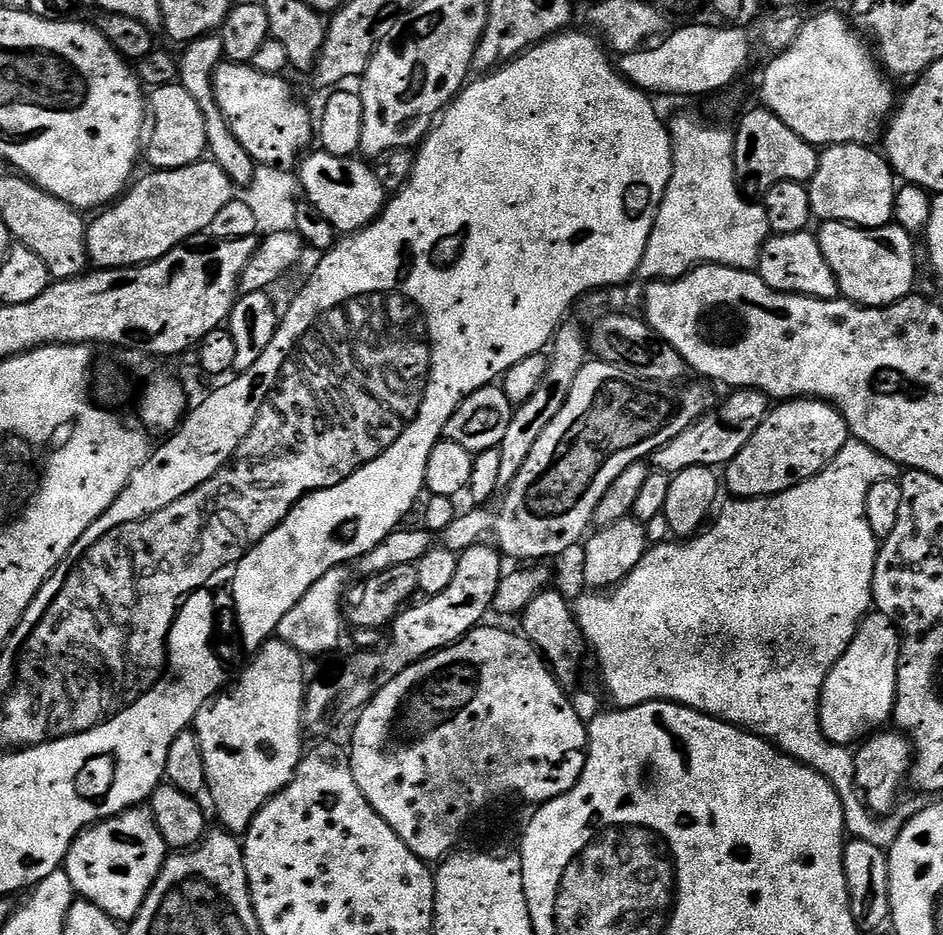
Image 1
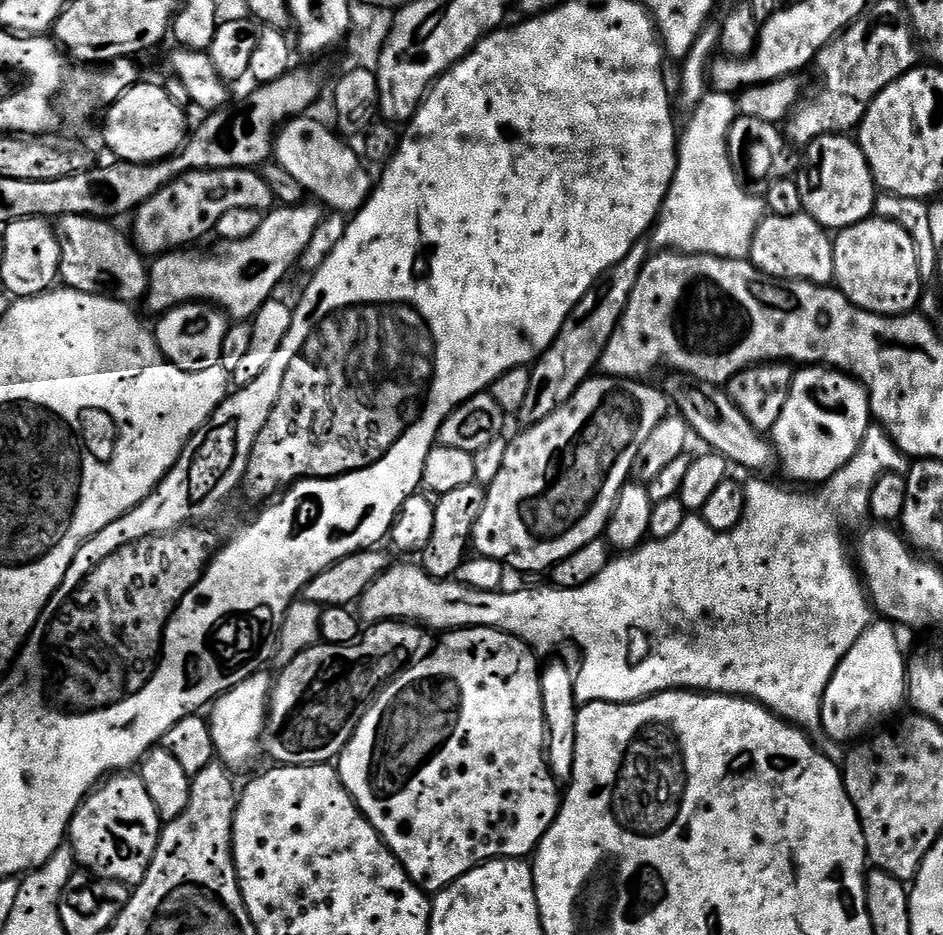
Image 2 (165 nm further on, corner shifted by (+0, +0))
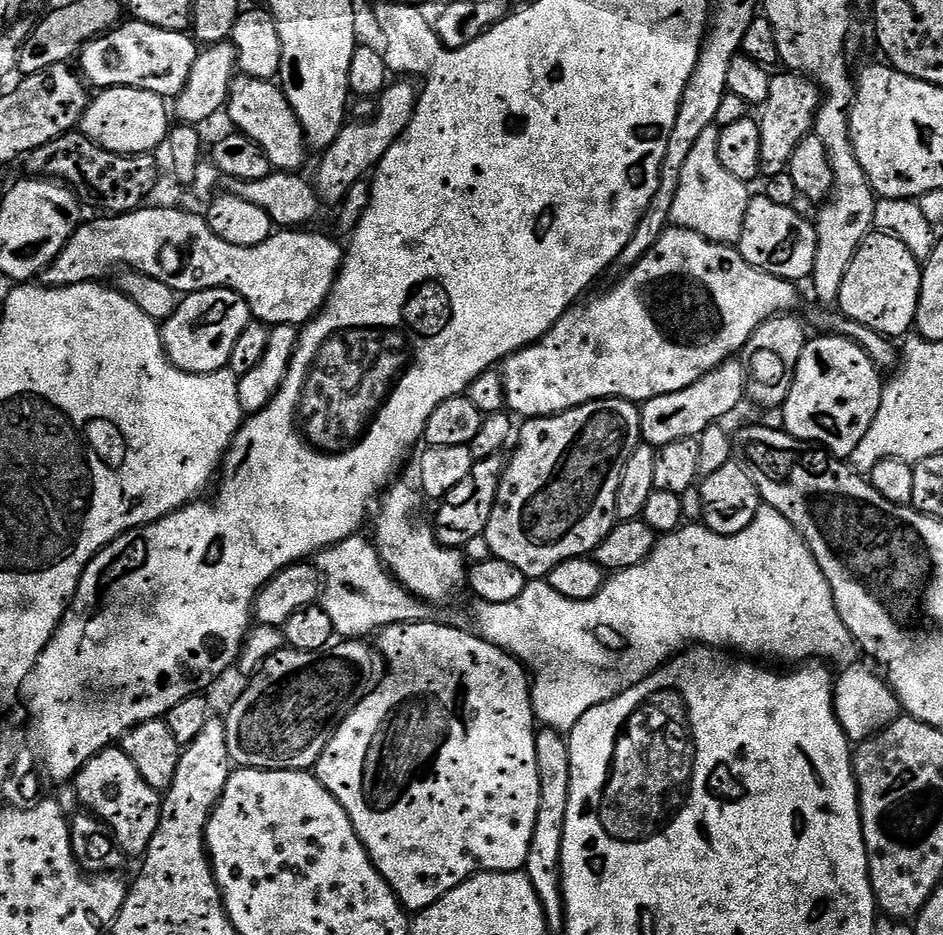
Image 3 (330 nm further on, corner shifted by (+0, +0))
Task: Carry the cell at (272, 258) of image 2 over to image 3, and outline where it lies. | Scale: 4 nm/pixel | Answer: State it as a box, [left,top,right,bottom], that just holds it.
[314,82,418,205]

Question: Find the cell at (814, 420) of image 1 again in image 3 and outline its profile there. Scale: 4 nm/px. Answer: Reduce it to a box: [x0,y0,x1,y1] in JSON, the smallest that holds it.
[782,335,885,458]

